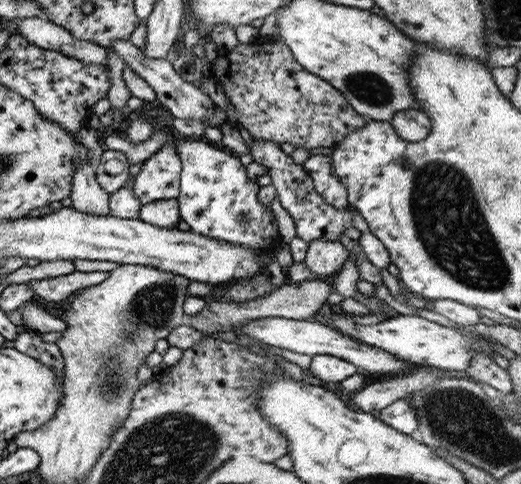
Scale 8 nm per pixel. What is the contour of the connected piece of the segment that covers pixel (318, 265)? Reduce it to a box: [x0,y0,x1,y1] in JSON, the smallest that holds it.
[304,239,348,279]

